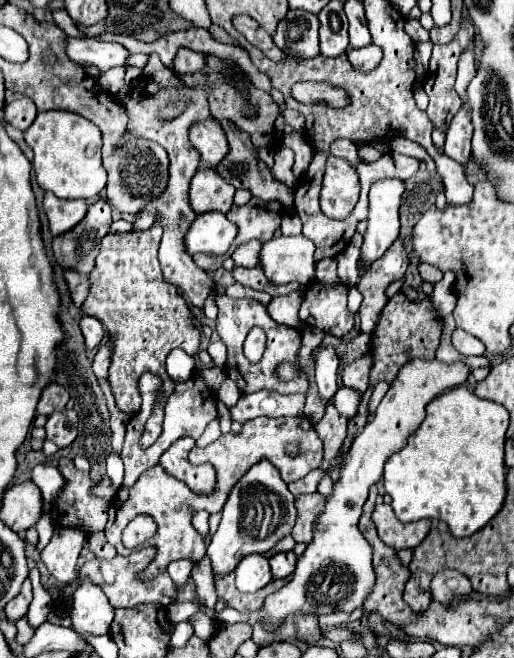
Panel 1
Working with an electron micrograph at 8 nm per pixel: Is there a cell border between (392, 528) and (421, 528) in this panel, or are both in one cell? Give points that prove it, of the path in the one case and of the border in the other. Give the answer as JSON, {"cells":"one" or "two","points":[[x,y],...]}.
{"cells":"one","points":[[399,530]]}

